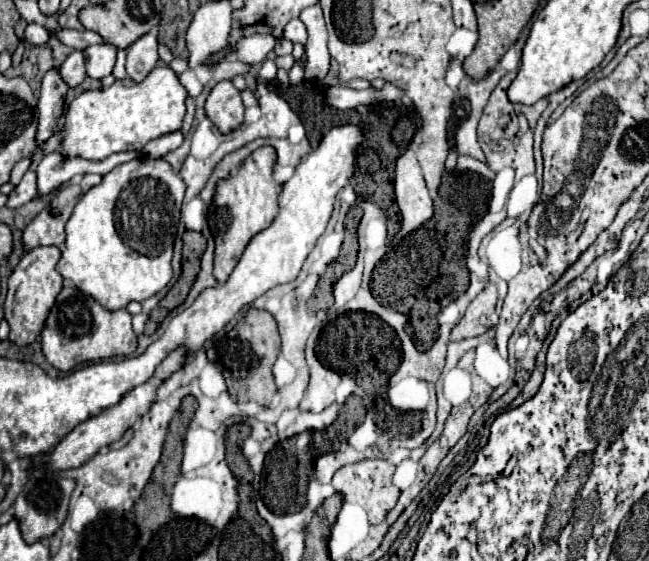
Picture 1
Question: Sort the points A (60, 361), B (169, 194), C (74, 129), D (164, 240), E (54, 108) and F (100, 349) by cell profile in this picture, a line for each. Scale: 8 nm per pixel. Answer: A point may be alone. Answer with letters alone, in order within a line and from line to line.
A F
B D
C
E

